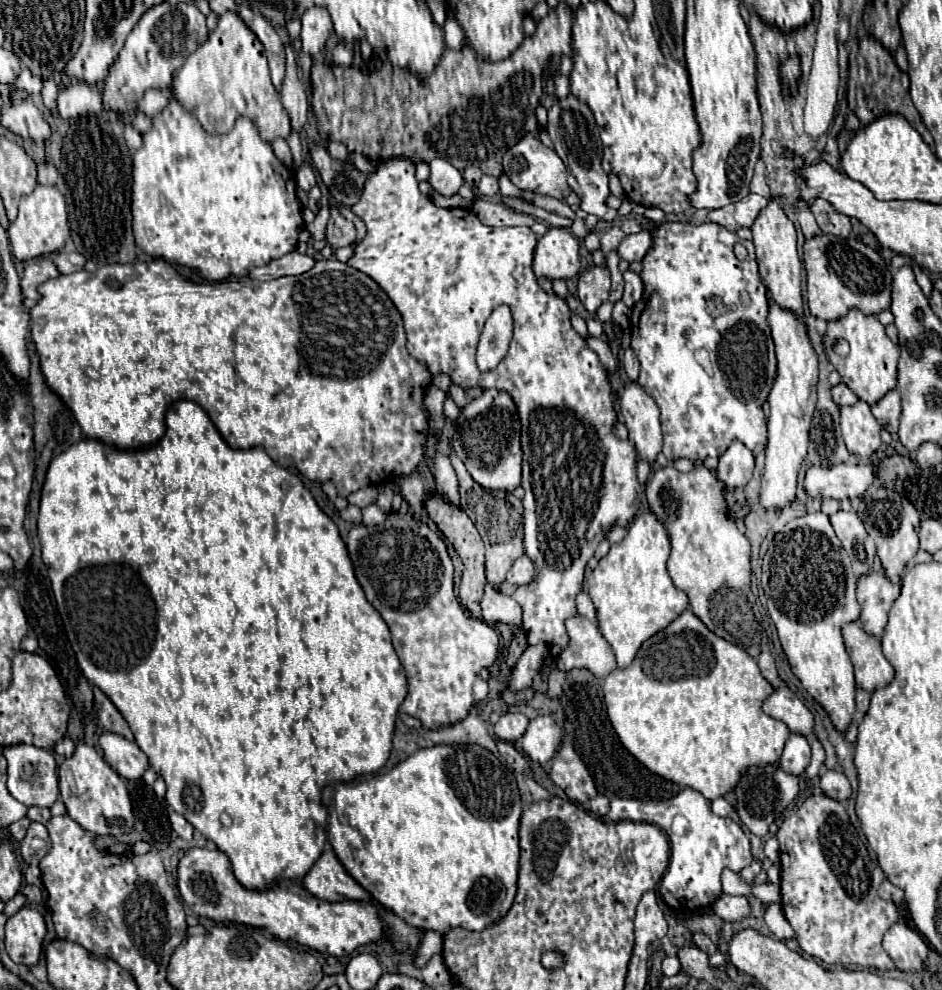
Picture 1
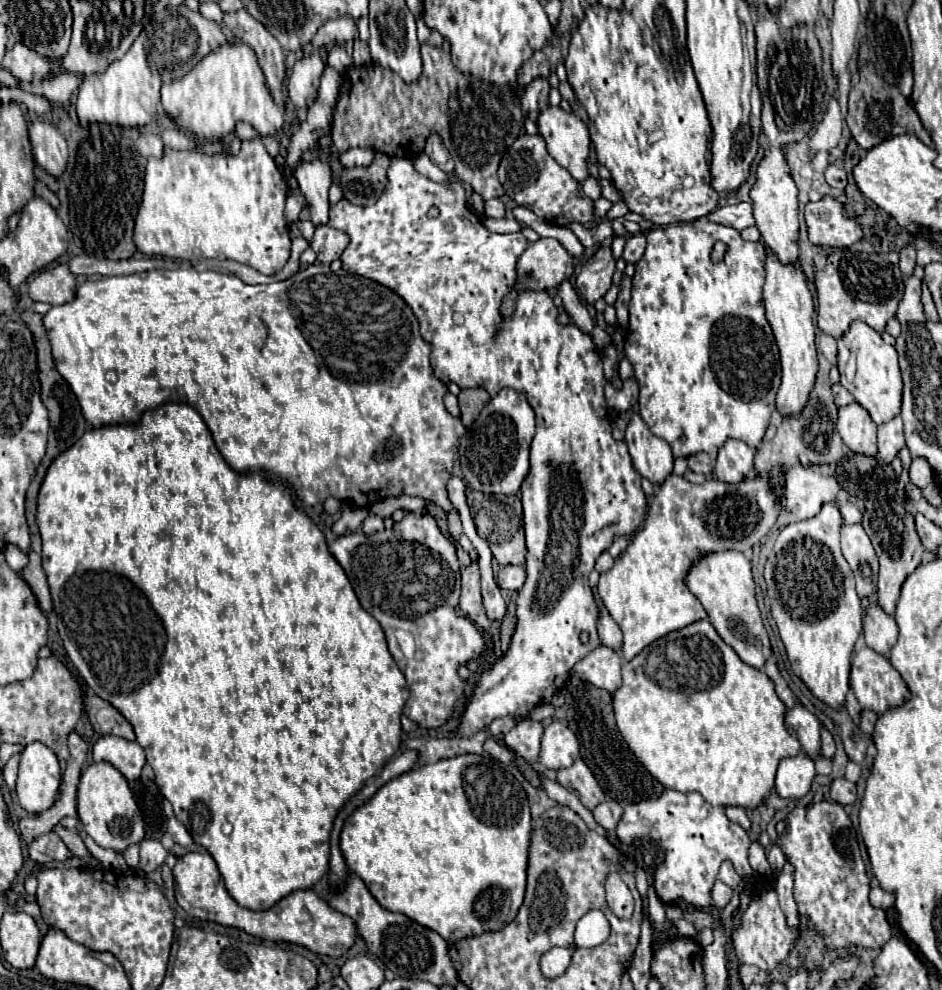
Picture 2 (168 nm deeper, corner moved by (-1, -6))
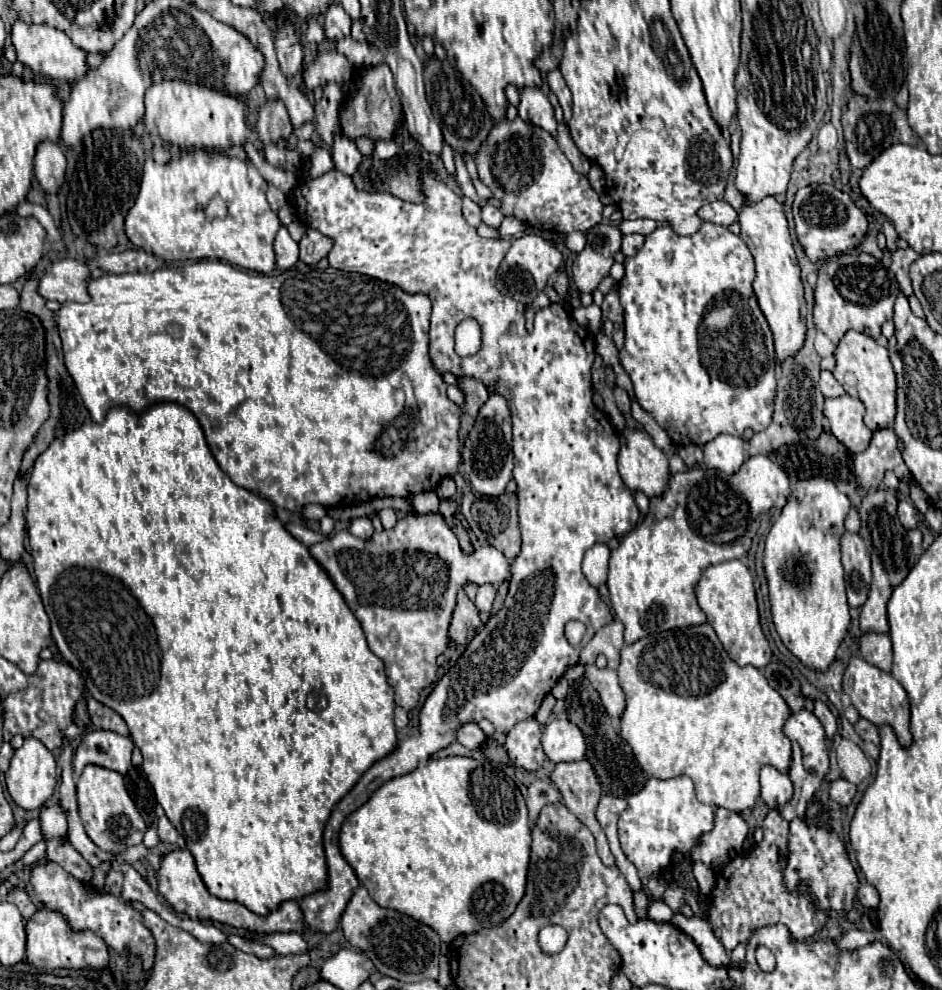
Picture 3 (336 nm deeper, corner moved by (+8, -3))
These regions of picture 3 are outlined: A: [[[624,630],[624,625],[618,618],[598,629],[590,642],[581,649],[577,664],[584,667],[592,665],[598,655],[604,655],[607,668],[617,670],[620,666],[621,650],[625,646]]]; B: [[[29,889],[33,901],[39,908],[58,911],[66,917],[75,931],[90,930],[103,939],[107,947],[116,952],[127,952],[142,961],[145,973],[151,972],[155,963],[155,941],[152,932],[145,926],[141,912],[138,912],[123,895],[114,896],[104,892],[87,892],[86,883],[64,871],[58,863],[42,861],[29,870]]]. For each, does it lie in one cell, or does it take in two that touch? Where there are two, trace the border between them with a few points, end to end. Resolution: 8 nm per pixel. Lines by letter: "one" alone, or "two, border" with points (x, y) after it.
A: one
B: one

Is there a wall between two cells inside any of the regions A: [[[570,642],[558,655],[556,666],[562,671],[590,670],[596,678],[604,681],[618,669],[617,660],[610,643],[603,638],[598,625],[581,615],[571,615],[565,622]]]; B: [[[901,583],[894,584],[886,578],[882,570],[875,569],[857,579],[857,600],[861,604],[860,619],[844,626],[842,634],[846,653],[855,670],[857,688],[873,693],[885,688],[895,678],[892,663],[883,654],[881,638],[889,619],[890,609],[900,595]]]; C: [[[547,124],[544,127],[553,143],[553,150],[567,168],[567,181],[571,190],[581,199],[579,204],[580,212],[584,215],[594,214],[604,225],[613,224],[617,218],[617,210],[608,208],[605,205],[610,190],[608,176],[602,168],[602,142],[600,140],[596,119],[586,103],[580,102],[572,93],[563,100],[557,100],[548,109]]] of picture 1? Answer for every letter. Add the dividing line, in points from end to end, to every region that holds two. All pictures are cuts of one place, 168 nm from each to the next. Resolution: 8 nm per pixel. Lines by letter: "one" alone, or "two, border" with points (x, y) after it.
A: one
B: two, border (859, 621), (860, 626), (868, 634), (880, 640)
C: one

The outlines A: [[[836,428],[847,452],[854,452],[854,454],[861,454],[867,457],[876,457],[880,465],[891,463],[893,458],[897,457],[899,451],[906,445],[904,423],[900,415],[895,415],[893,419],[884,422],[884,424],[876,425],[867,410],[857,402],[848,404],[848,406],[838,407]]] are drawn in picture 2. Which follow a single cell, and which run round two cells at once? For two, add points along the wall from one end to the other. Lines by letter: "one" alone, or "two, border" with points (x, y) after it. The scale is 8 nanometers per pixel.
A: two, border (878, 425), (876, 430), (876, 456)

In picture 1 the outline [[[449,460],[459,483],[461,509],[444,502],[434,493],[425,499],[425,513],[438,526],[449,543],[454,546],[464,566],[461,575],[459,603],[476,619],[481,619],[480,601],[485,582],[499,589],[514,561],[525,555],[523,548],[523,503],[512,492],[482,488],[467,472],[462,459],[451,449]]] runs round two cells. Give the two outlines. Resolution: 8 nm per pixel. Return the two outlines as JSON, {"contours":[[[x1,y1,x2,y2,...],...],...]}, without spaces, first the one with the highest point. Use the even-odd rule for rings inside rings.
{"contours":[[[451,449,449,460,459,483,460,507,473,519,485,546,485,576,496,589,505,580,514,561,525,555,523,548,523,503,512,492,482,488,467,472,462,459]],[[437,493,425,499,425,513,438,526,437,532,441,533,454,546,455,551,458,552,459,557,462,559,464,570,459,587,459,603,473,617,481,619,480,601,483,595,483,586,487,582,485,576,485,546,478,529,474,526,473,519,465,509,454,508,454,506,444,502,442,496]]]}

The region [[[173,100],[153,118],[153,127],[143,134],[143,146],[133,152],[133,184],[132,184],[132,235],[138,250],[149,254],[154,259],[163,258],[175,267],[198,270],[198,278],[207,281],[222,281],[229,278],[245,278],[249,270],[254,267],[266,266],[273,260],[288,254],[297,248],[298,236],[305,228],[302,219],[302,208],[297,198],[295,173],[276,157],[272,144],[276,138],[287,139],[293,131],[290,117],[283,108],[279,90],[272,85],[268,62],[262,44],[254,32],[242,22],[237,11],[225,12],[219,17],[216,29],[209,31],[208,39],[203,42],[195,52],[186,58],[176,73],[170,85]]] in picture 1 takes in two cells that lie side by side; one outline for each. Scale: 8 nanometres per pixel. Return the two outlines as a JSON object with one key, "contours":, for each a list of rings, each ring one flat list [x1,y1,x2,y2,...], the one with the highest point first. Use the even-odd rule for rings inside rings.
{"contours":[[[237,11,219,17,208,39,186,58,170,85,172,97,190,111,208,134,227,134,238,117,247,117,256,126,264,142,287,139,293,131,290,117,283,108,279,90,272,85,262,44,242,22]],[[171,100,168,105,153,117,153,127,143,134,143,146,133,152,133,184,132,184,132,235,138,250,149,254,154,259,163,258,172,263,175,267,184,269,194,268,198,270,198,278,207,281,222,281,229,278,245,278,249,270,254,267,266,266,273,260,288,254,297,248,298,236,301,229,305,228,302,219,302,208,297,198,297,186,295,173,290,171,286,165,276,157,271,144,264,142,261,135,250,118,238,117,234,127,227,134,208,134,196,117,190,111,184,110,181,103]]]}

